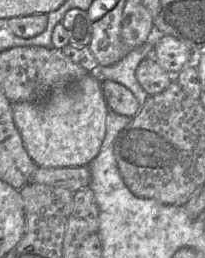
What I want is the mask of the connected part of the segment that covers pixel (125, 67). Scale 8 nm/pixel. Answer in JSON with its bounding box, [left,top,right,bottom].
[97,26,164,107]

